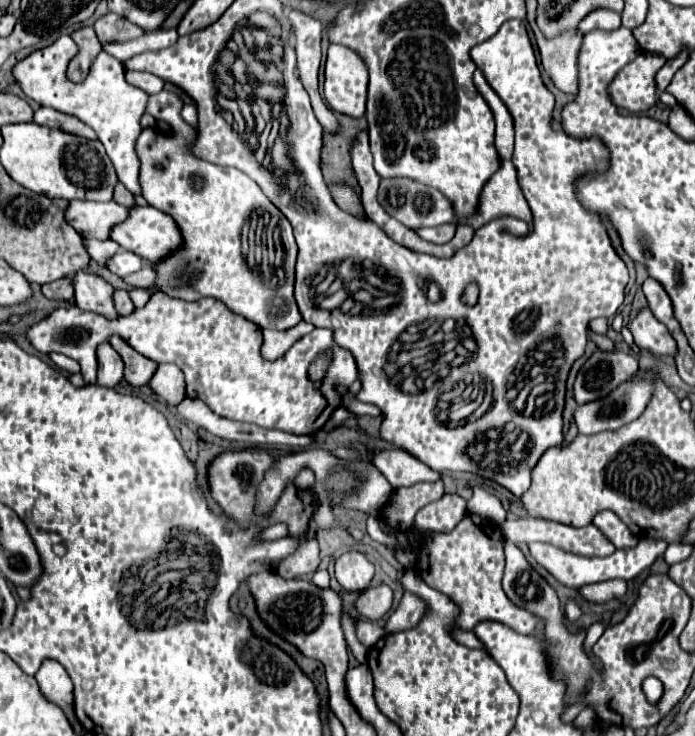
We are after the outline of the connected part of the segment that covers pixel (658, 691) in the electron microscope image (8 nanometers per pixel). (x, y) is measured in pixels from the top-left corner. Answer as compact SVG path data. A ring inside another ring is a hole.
M648 676L642 682L642 690L644 690L644 694L646 694L646 698L648 698L650 704L658 704L660 698L662 698L662 694L664 694L664 684L658 678Z

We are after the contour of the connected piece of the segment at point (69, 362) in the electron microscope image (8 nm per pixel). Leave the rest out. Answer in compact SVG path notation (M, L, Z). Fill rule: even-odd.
M52 352L52 354L50 354L50 360L52 360L58 368L62 368L62 370L66 370L66 372L70 372L70 374L72 374L72 372L80 372L80 364L78 364L76 360L64 356L64 354Z

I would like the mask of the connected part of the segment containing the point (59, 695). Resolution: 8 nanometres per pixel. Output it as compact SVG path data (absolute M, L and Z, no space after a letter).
M44 660L42 668L36 674L38 686L42 688L42 692L48 696L48 700L54 702L62 708L66 718L74 718L76 716L73 710L73 683L70 676L66 674L66 670L56 662L56 660Z

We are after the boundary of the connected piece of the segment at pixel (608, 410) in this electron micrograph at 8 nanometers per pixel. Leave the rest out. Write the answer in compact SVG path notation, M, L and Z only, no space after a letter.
M644 372L642 378L630 378L626 384L620 384L610 396L598 400L598 402L594 400L590 404L578 406L578 410L574 414L574 422L578 426L578 432L580 434L598 434L602 430L616 430L616 428L636 420L652 396L652 382L656 378L658 376L652 372Z

